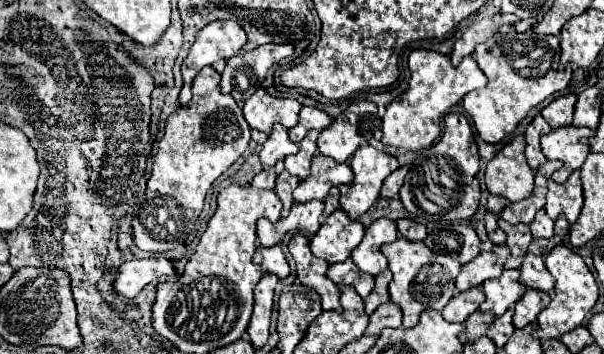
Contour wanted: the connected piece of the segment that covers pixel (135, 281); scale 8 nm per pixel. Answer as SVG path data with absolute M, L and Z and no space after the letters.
M152 256L152 258L134 258L130 262L124 262L120 266L120 274L114 282L114 290L120 296L134 298L146 284L156 282L158 276L170 276L176 278L174 262L164 256Z

